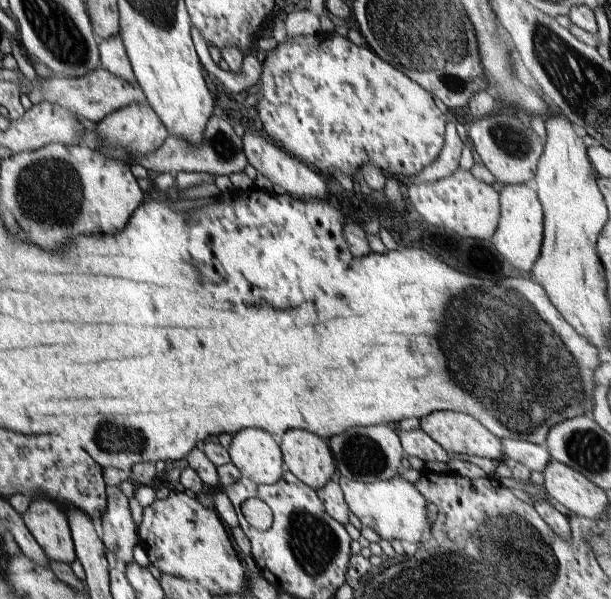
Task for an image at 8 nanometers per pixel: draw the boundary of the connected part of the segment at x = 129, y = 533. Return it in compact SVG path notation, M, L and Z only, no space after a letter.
M107 486L107 512L103 516L102 542L117 562L121 560L127 567L134 562L133 549L140 541L137 526L133 522L127 496L117 486Z

